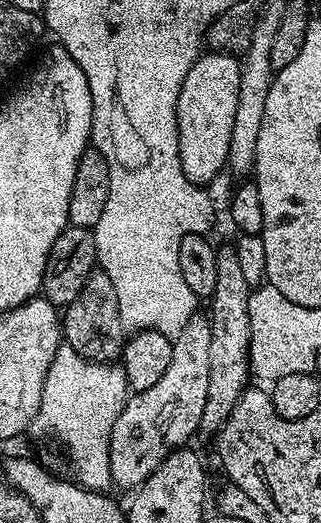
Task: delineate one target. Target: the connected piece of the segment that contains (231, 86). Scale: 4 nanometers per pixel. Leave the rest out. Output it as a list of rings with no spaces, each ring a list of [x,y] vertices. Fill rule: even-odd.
[[[206,52],[199,56],[192,64],[192,68],[188,68],[188,76],[184,76],[184,84],[180,88],[180,96],[176,100],[176,124],[178,125],[178,143],[180,144],[180,164],[184,168],[184,176],[188,176],[188,180],[199,184],[210,184],[214,177],[221,170],[227,169],[226,161],[228,160],[228,144],[232,144],[232,120],[236,116],[236,104],[240,100],[240,72],[242,71],[241,61],[233,54],[224,54],[221,52]]]

